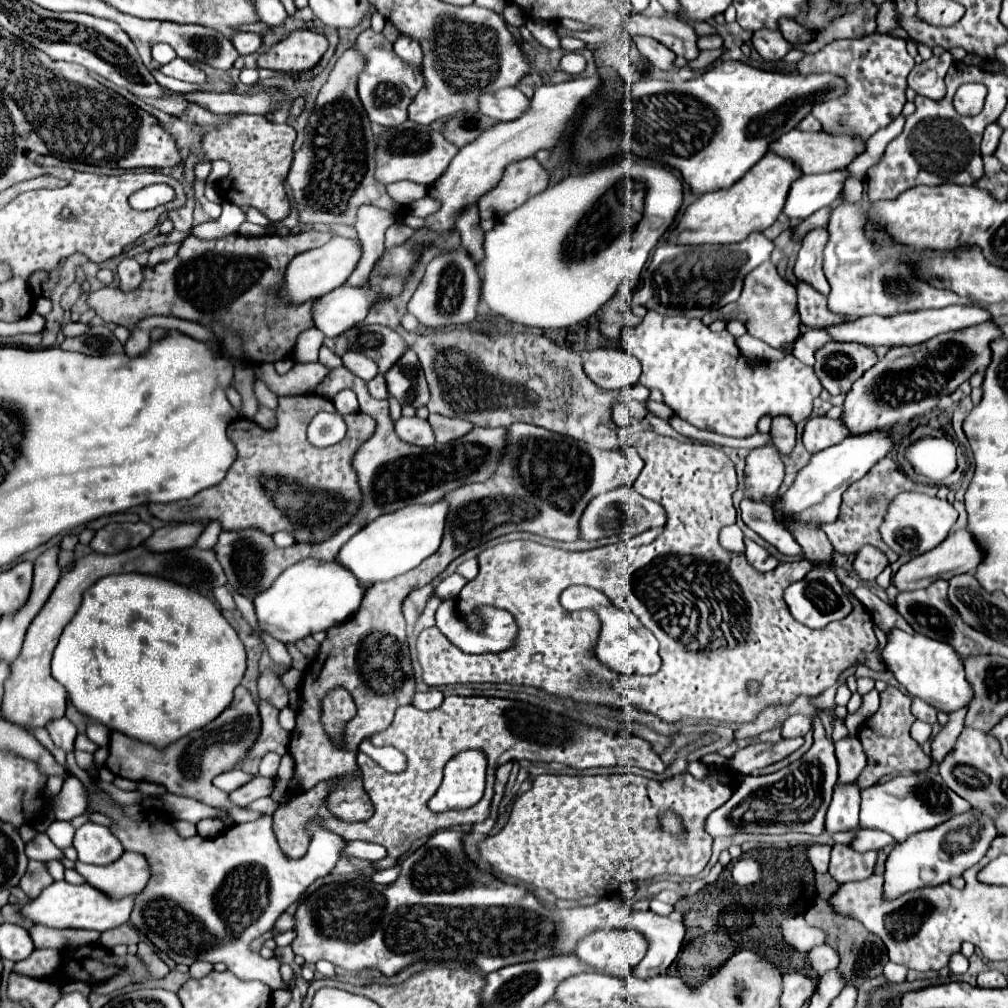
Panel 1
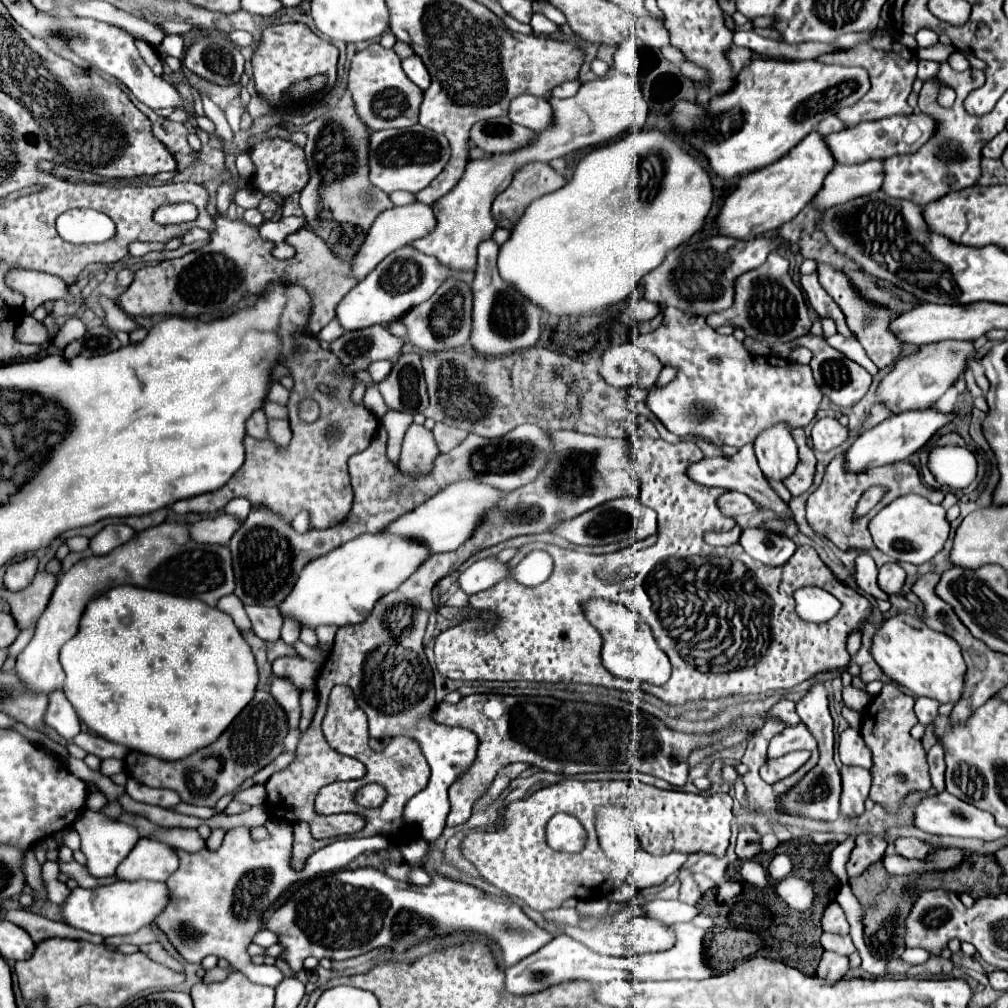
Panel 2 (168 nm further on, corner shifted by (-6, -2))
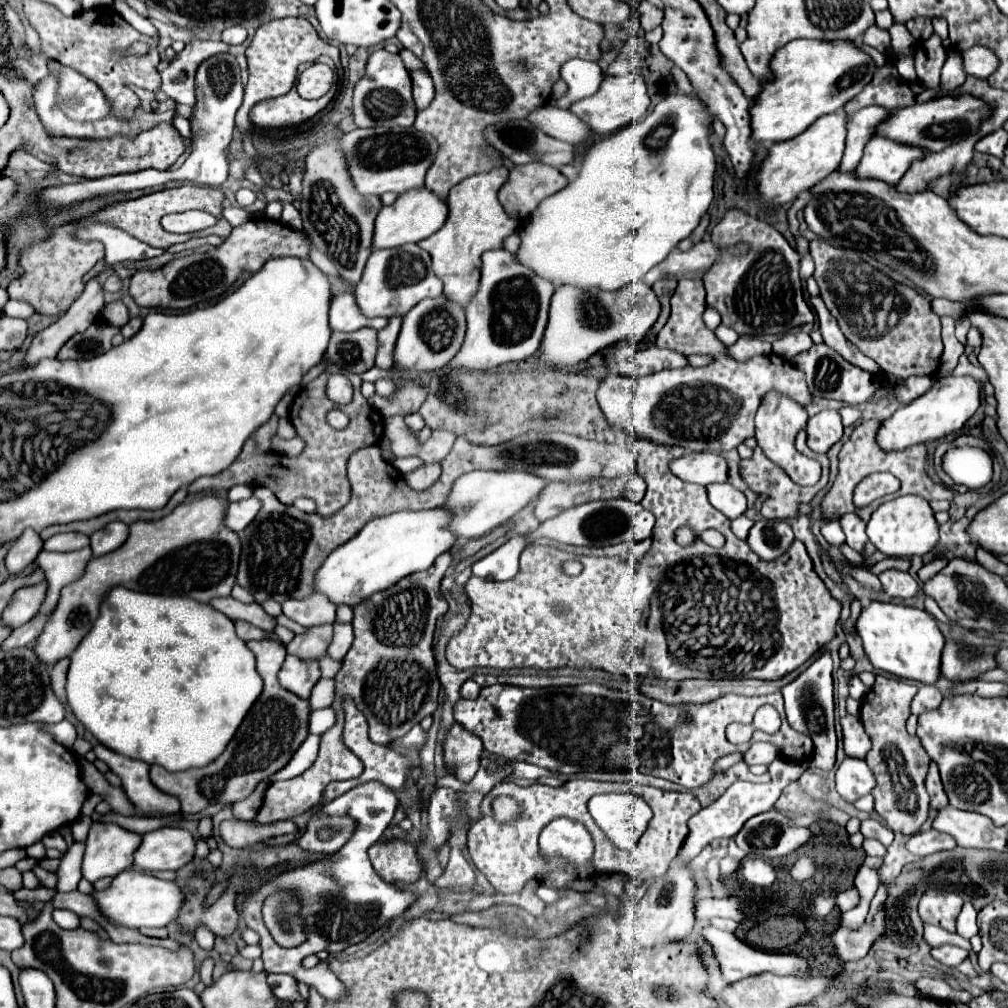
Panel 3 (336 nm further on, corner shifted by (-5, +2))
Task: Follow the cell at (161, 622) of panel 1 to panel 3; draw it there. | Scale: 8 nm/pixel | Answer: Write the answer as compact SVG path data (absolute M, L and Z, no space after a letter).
M113 587L109 595L105 597L105 601L101 603L99 617L93 621L91 631L87 633L87 637L83 637L79 647L71 653L65 689L67 689L67 703L73 715L83 723L85 729L89 729L95 735L99 743L123 755L131 755L133 759L143 759L149 765L159 763L167 771L185 771L187 767L203 767L203 763L209 763L211 759L215 759L215 755L221 755L223 747L227 745L227 739L231 739L231 735L235 733L235 727L239 727L239 721L243 721L243 715L251 709L251 705L259 697L263 689L263 681L259 679L259 673L255 671L253 653L247 649L245 641L237 637L233 621L221 611L213 609L211 605L199 603L191 597L167 597L167 595L131 591L125 587Z

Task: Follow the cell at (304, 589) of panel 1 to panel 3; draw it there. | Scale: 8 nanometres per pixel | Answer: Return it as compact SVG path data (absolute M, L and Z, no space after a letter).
M439 509L427 511L399 511L387 517L369 521L355 537L341 547L335 547L315 571L313 591L323 593L333 605L357 607L373 593L393 587L399 579L425 571L435 557L449 551L455 545L455 537L445 531L447 513Z

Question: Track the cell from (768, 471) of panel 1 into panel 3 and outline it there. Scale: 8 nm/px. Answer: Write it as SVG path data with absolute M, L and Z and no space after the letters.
M767 395L767 399L763 399L757 415L755 415L755 439L757 445L761 447L761 451L767 455L769 461L773 461L775 465L779 465L795 483L799 485L815 485L819 481L821 475L821 467L819 463L815 463L813 459L801 455L795 449L795 435L807 427L807 411L803 407L799 407L799 403L795 403L793 399L787 399L783 395Z

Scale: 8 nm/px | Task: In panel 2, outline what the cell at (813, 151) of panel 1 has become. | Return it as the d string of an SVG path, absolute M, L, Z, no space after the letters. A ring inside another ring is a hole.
M912 113L912 115L892 115L888 119L880 119L880 121L870 121L870 123L858 123L856 127L848 127L840 133L832 133L826 137L826 143L836 159L836 163L842 163L842 165L856 165L856 163L864 163L864 161L870 161L870 159L888 159L888 157L894 157L894 155L906 155L906 153L916 153L924 141L928 141L932 135L936 135L936 121L926 115L926 113ZM916 121L916 125L920 127L922 131L922 137L912 143L912 145L906 145L902 141L902 135L904 135L904 129L908 127L908 123Z

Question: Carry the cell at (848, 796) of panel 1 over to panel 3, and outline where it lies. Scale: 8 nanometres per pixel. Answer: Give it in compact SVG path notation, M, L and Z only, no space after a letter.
M845 757L837 767L837 791L847 803L853 803L859 797L871 793L873 787L875 777L863 759Z

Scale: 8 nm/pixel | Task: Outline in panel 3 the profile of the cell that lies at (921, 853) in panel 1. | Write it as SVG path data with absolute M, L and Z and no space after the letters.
M865 839L863 851L867 855L871 855L871 857L885 857L887 855L887 849L879 841L875 841L875 839Z

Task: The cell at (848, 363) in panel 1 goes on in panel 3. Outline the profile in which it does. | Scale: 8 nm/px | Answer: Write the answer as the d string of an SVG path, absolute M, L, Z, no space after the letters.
M825 343L813 345L809 351L795 355L795 359L791 359L791 363L805 373L807 385L815 397L837 399L837 401L843 401L847 405L859 405L859 403L865 403L867 399L871 399L871 395L879 387L879 383L875 381L875 377L871 373L861 371L859 367L847 363L835 349L827 347Z

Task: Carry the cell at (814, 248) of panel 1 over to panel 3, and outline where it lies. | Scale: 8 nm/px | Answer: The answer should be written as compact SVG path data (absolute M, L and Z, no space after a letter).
M821 295L811 297L811 303L813 303L813 307L815 307L815 313L817 313L817 319L819 319L819 331L821 331L823 339L825 339L825 343L827 343L831 349L839 351L839 353L843 355L843 359L847 359L849 363L855 363L857 367L869 371L869 373L875 375L875 377L881 375L881 373L883 373L881 367L877 367L877 363L875 363L873 359L865 357L865 355L843 335L843 331L839 329L839 323L837 323L835 317L831 315L831 311L825 307Z

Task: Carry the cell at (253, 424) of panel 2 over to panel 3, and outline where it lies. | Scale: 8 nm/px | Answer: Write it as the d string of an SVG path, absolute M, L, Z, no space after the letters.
M275 436L271 440L271 446L273 451L280 452L288 457L296 457L303 451L305 443L298 436L289 440Z

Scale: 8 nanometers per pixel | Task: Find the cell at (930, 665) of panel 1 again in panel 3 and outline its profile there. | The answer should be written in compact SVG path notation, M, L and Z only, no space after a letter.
M873 601L861 611L857 633L861 637L865 655L875 669L901 679L921 681L925 685L933 685L941 677L941 651L945 647L945 637L939 631L937 621L927 611L899 603Z

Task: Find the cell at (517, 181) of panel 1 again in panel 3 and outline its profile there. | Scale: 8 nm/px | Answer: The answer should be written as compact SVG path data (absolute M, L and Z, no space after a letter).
M545 163L513 165L507 183L499 189L499 203L513 219L527 219L541 199L563 189L567 179Z

